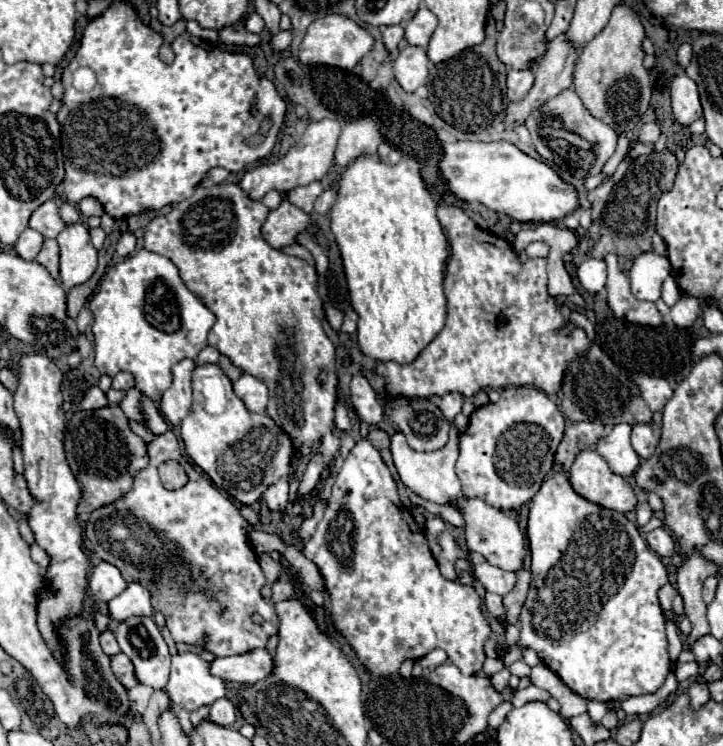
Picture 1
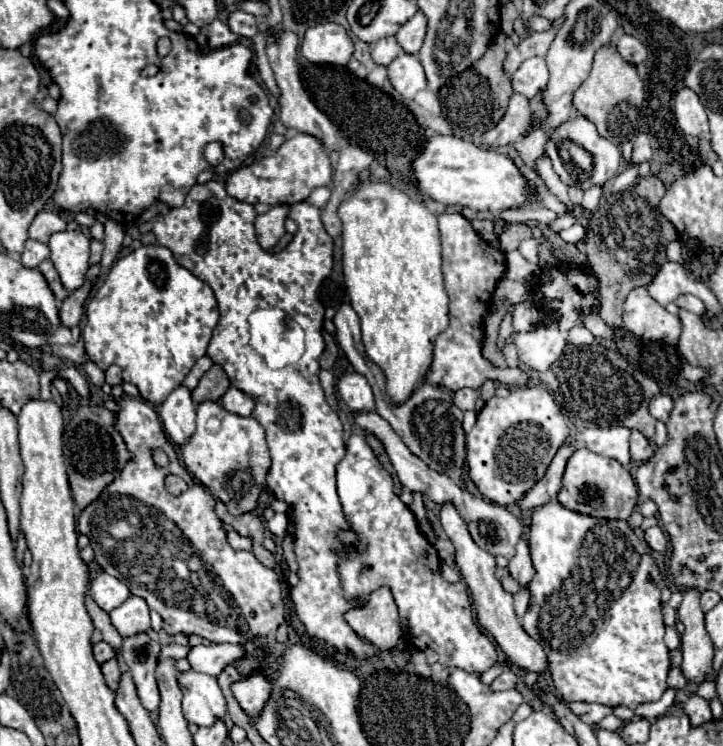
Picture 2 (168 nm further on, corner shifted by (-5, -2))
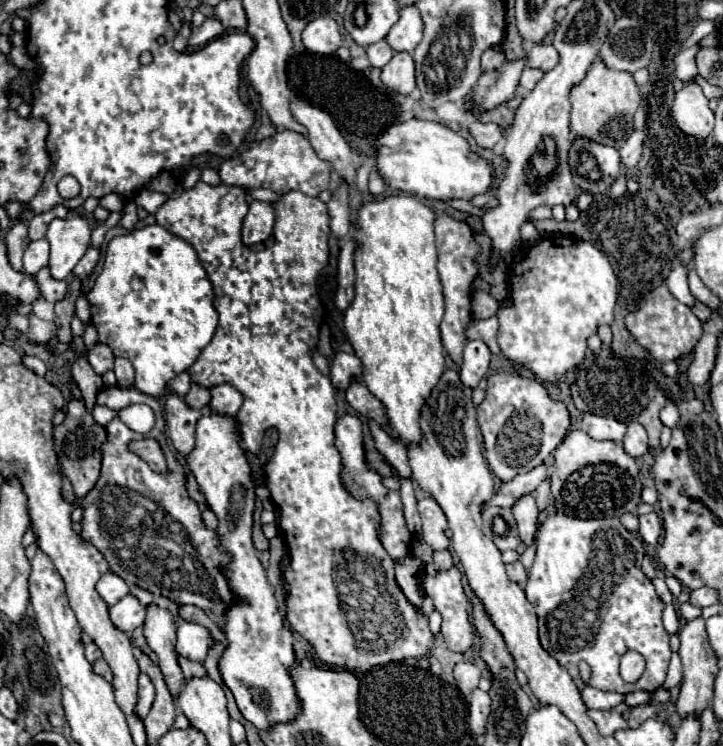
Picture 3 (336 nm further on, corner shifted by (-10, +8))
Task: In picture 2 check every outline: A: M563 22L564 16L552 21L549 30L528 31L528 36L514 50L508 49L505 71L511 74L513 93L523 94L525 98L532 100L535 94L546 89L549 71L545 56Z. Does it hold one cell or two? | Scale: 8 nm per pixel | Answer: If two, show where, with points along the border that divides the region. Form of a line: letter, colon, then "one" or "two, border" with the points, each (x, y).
A: two, border (544, 58), (539, 56), (530, 57), (511, 74)

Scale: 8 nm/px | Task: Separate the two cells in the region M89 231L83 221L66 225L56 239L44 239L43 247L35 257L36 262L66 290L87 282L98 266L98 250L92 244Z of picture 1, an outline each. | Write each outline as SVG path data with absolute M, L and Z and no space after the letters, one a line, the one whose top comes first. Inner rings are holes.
M81 221L66 225L56 237L60 283L66 290L87 282L98 266L98 250L92 244L89 231Z
M44 239L43 247L35 260L49 271L54 280L60 282L59 245L57 245L56 239Z

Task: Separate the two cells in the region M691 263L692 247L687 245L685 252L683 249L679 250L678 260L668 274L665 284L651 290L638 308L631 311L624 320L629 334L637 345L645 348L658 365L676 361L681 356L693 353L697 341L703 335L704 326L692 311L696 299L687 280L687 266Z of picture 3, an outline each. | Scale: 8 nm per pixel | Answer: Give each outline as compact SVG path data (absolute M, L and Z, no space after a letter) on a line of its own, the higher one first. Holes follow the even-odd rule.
M687 245L687 250L679 250L678 260L674 263L671 273L665 281L667 287L673 296L682 304L692 307L696 304L696 299L690 291L687 280L687 266L692 263L692 247Z
M666 284L651 290L638 308L631 311L624 321L637 345L645 348L658 365L676 361L681 356L693 353L704 328L693 313L692 307L679 302Z

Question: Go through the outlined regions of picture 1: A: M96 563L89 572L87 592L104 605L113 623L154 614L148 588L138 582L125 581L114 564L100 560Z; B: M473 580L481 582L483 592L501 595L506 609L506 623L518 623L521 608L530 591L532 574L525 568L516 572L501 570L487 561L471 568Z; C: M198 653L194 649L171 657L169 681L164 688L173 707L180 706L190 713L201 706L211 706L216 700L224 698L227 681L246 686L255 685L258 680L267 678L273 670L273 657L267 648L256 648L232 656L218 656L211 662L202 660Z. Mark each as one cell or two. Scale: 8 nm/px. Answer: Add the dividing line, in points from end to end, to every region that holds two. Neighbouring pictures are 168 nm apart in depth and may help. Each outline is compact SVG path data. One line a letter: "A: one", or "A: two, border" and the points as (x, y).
A: two, border (128, 583), (122, 592), (112, 597), (104, 605)
B: two, border (514, 573), (516, 576), (514, 585), (506, 594), (501, 596)
C: two, border (210, 662), (208, 669), (226, 682)

